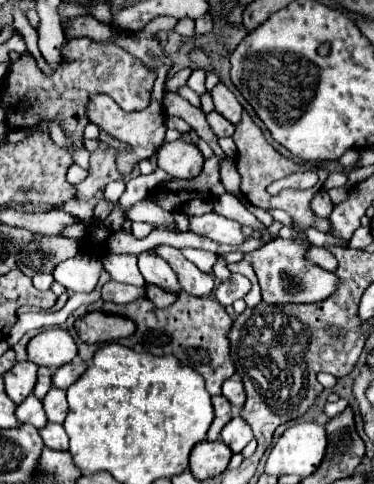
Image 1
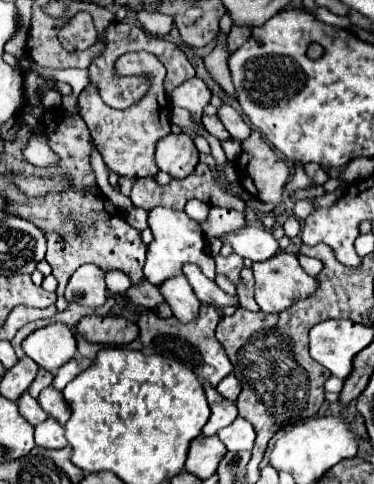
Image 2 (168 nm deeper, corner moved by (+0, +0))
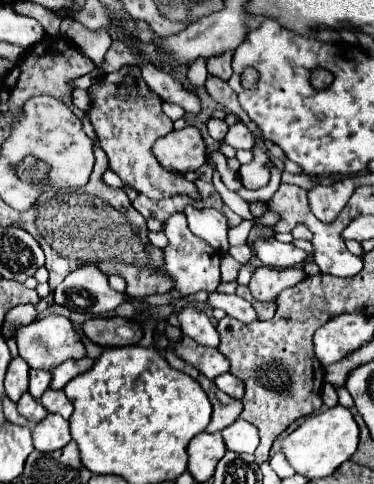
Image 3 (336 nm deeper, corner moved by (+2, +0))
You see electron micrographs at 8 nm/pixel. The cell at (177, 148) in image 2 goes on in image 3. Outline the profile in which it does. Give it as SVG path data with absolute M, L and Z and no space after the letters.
M184 126L182 130L172 130L162 136L154 144L154 154L164 168L186 174L206 162L206 144L196 126Z

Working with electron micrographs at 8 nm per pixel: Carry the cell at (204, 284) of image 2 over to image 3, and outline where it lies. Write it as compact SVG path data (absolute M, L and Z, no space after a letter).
M212 292L210 298L208 298L210 306L212 308L220 308L224 310L228 316L236 318L238 322L244 322L244 324L250 324L250 322L256 322L258 320L258 314L256 310L252 308L252 304L236 294L218 294L218 292Z

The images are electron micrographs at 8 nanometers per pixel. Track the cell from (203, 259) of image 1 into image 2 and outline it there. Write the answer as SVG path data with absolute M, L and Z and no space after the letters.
M154 208L148 214L148 226L154 236L154 240L148 244L146 264L144 264L144 276L148 282L160 284L166 278L182 274L182 264L186 262L200 266L200 270L212 278L214 258L206 252L206 240L200 226L192 218L188 218L186 212L170 210L170 208Z

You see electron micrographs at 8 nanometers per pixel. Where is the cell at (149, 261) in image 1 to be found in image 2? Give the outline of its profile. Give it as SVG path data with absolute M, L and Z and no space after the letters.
M184 276L168 278L166 282L162 282L162 286L158 286L158 290L180 322L190 322L198 314L200 300L194 296L194 292Z

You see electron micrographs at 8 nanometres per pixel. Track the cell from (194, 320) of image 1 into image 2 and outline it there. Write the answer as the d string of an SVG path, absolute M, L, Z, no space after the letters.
M202 304L198 316L188 324L178 322L178 318L174 318L174 316L164 320L164 318L156 316L152 310L142 310L136 316L136 324L140 328L140 342L144 348L150 348L154 354L166 356L170 360L176 360L176 362L188 366L194 374L202 376L202 380L210 382L212 386L218 386L218 382L232 372L230 360L228 360L222 344L214 336L218 322L220 322L220 314L210 304Z

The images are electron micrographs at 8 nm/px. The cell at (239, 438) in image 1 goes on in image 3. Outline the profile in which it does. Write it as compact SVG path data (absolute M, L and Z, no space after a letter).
M238 418L234 424L224 428L222 436L224 436L228 450L232 450L232 452L250 452L252 454L258 446L258 430L242 418Z

